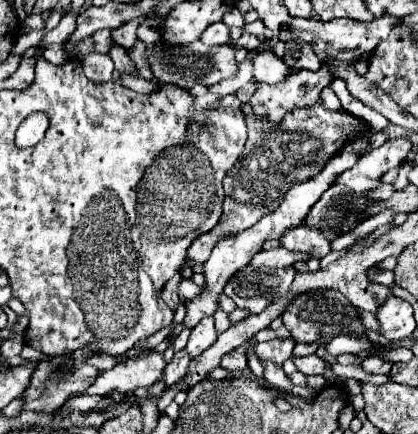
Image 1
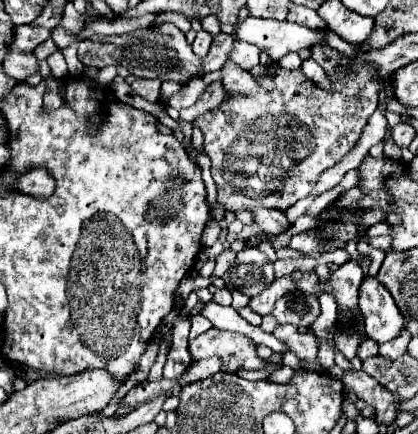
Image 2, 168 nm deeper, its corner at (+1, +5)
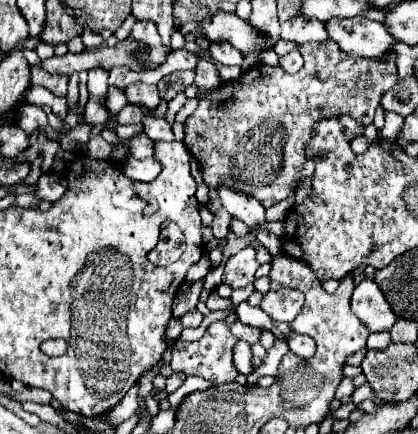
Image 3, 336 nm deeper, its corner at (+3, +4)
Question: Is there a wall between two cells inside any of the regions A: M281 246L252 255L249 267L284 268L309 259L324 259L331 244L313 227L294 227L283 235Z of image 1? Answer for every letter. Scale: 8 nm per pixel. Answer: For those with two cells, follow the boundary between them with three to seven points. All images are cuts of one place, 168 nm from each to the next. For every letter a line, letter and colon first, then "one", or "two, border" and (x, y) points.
A: two, border (281, 246), (299, 253), (306, 253), (310, 258)

